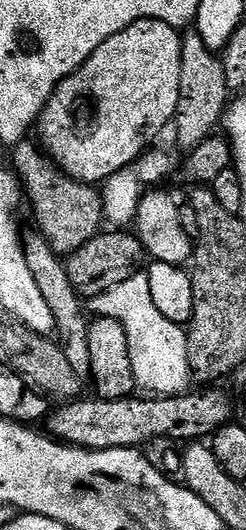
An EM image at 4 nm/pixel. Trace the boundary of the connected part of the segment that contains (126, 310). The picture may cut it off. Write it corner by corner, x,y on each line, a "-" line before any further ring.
147,274
142,279
132,275
129,277
132,283
126,280
122,281
124,287
114,285
114,289
110,289
112,295
107,291
95,295
90,300
90,311
93,316
118,321
126,329
130,365
137,388
145,387
148,390
145,392
156,397
183,395
194,383
192,370
188,367
188,333
181,324
167,320
158,311
150,287
144,287
146,278

